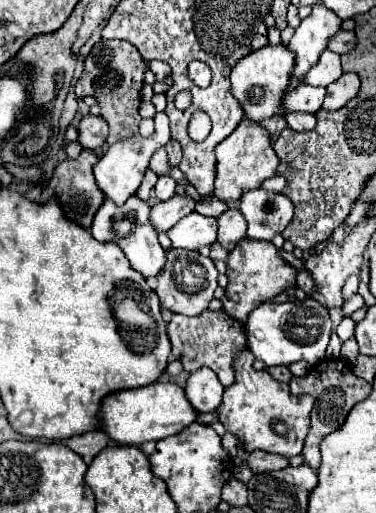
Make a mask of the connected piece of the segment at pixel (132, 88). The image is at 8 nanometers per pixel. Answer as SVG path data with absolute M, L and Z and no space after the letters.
M99 40L89 56L85 58L85 70L83 76L77 80L75 84L75 94L77 96L93 96L97 100L97 104L101 106L101 118L107 122L109 126L109 136L105 146L111 146L113 142L131 138L137 134L139 130L139 104L141 104L141 88L143 88L143 74L147 70L147 62L141 58L141 54L135 50L135 46L131 46L129 42L123 40Z

